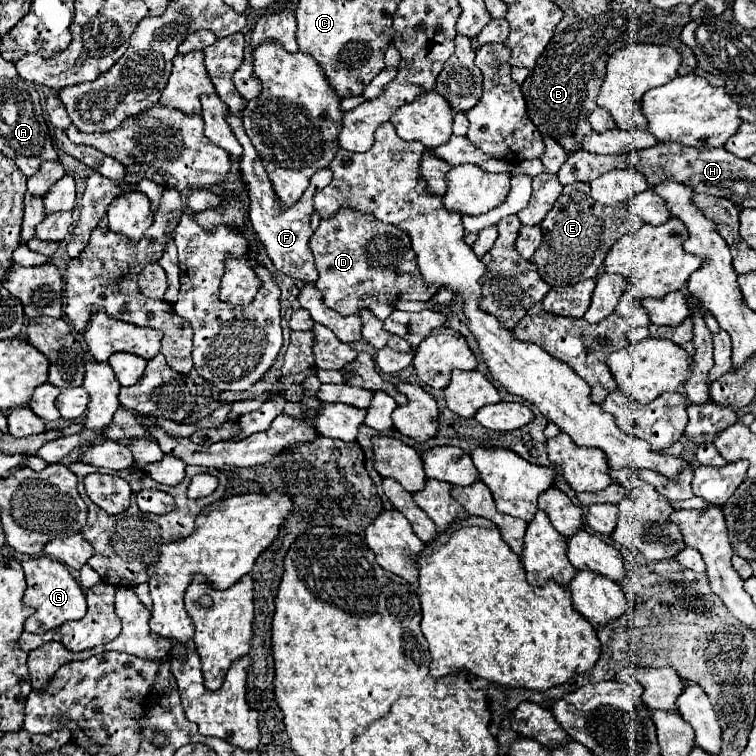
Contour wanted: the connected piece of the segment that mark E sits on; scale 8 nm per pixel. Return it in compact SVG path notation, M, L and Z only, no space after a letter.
M569 184L563 188L563 194L557 198L553 210L541 222L543 242L533 254L531 264L535 264L541 278L545 278L545 282L553 288L595 278L617 238L621 238L627 230L637 230L641 224L643 222L627 210L617 214L617 206L601 206L595 202L589 196L589 184Z

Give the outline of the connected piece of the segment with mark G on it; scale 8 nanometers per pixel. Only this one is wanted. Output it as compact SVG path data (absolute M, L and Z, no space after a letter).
M47 556L29 558L23 562L25 578L27 578L27 590L25 590L25 604L35 608L35 614L27 618L25 630L33 634L43 634L47 630L57 630L63 622L69 620L81 620L87 612L85 594L77 580L71 576L71 572L57 560L51 560Z

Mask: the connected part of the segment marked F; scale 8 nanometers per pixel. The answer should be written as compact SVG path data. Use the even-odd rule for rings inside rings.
M227 112L227 122L229 126L233 128L233 134L235 138L239 140L239 144L243 146L243 154L241 154L241 160L239 160L239 170L241 170L241 176L243 176L243 182L247 186L247 192L249 192L249 200L251 200L251 208L249 208L249 220L251 220L251 226L253 230L257 232L261 244L265 246L265 252L267 256L271 258L273 266L287 274L289 278L293 280L299 280L303 284L307 282L315 282L319 278L317 270L315 270L315 264L313 264L313 256L311 256L311 250L309 250L309 238L313 236L313 228L311 228L311 214L315 212L313 208L313 196L323 190L331 180L333 180L333 172L331 168L323 168L323 170L317 170L311 178L311 186L305 190L305 194L301 196L301 200L289 208L289 210L281 210L279 202L277 202L277 196L273 194L273 188L271 188L271 182L267 178L267 172L259 160L259 156L255 154L255 148L249 140L249 136L245 134L245 128L243 128L243 120L241 120L241 114L235 114L235 112Z

